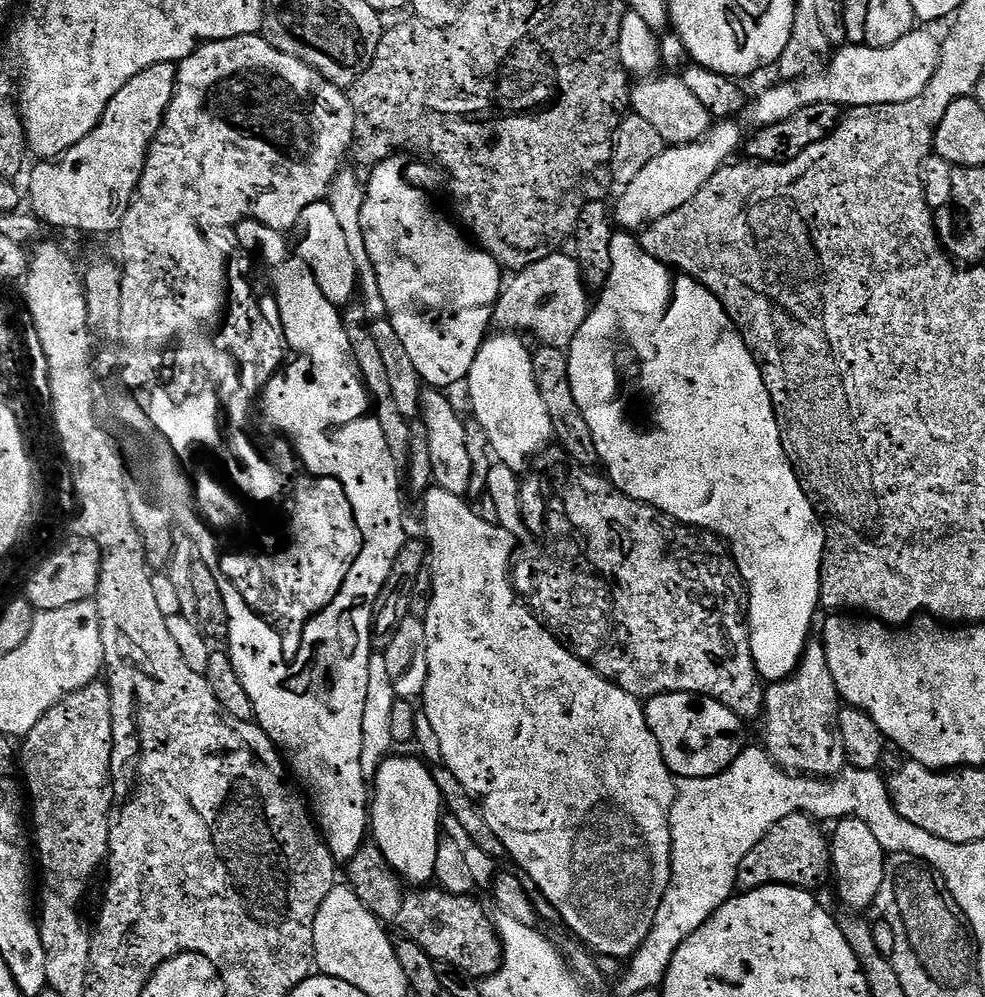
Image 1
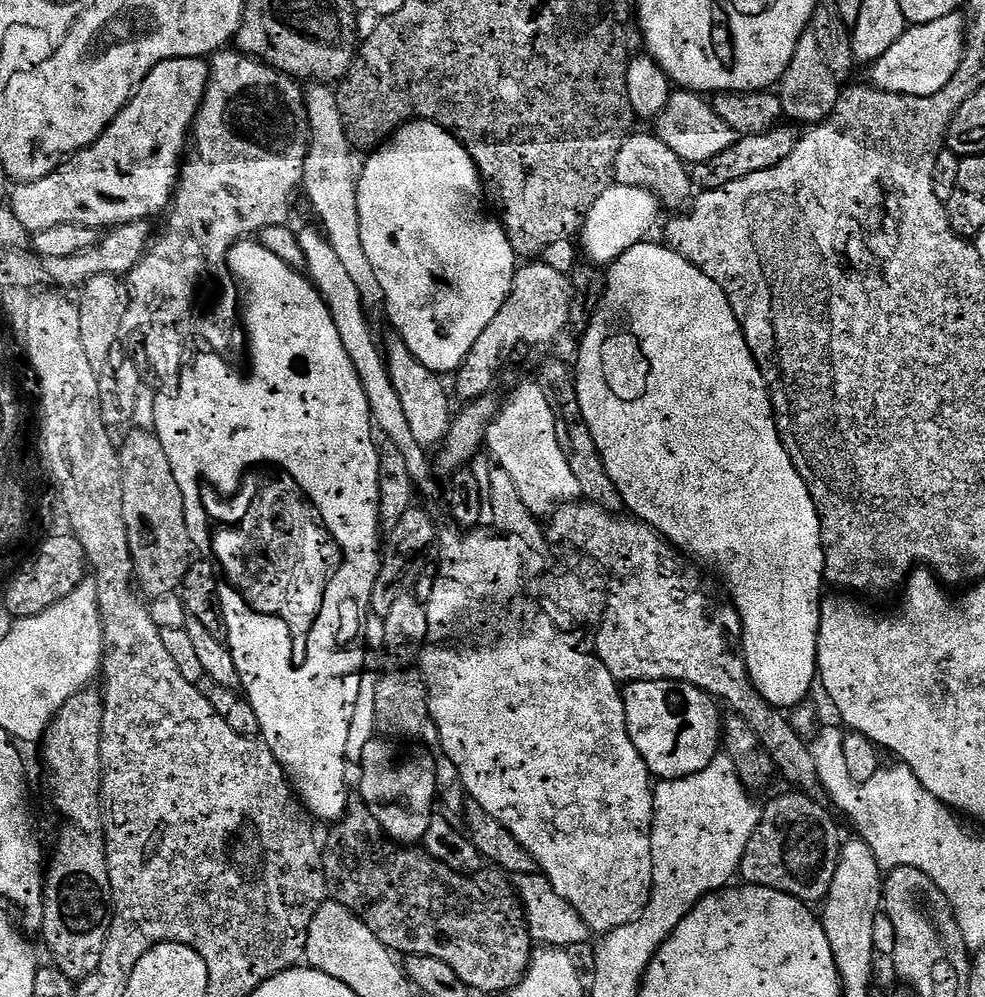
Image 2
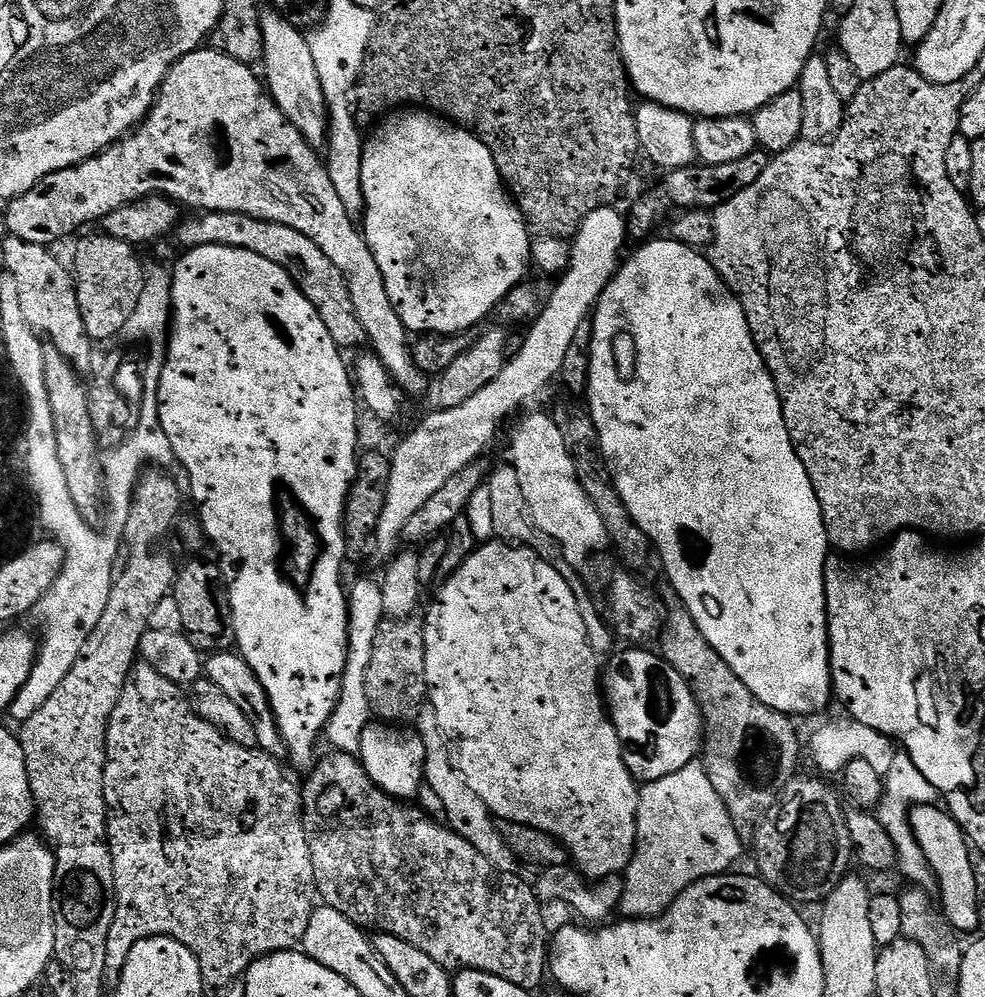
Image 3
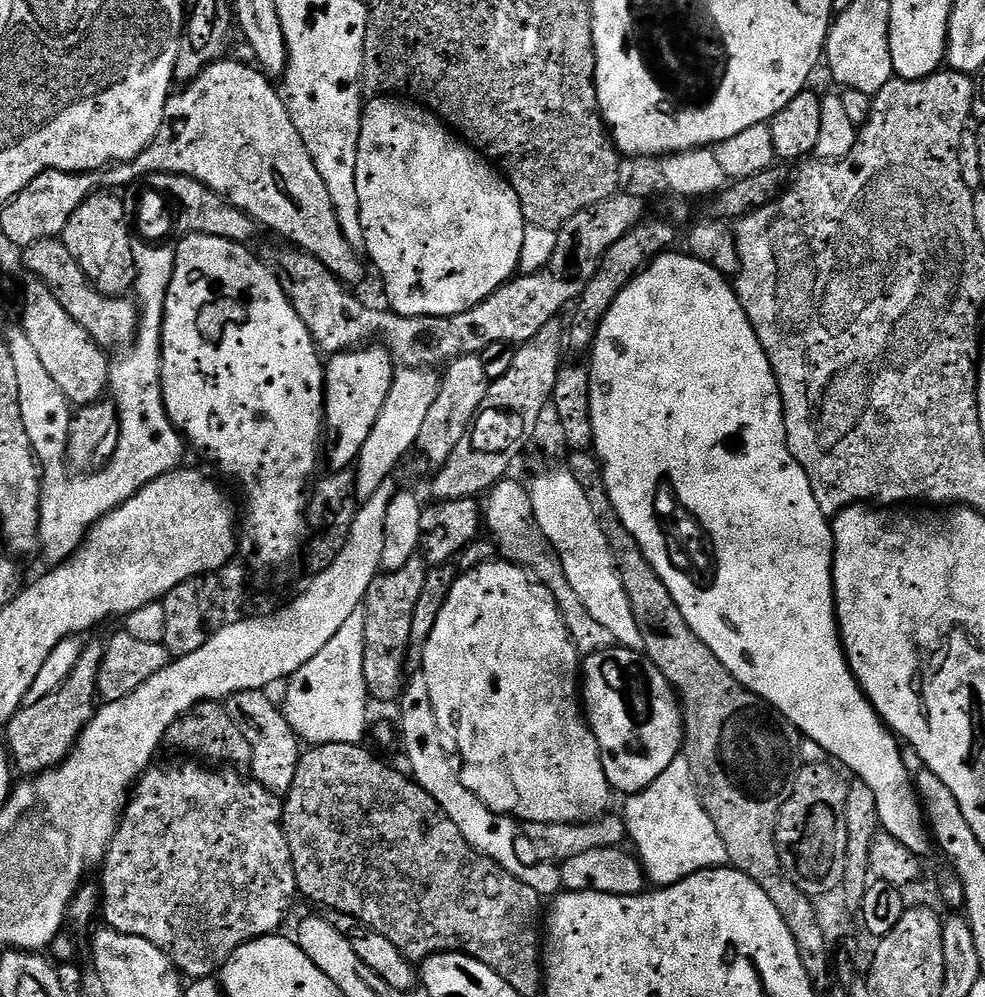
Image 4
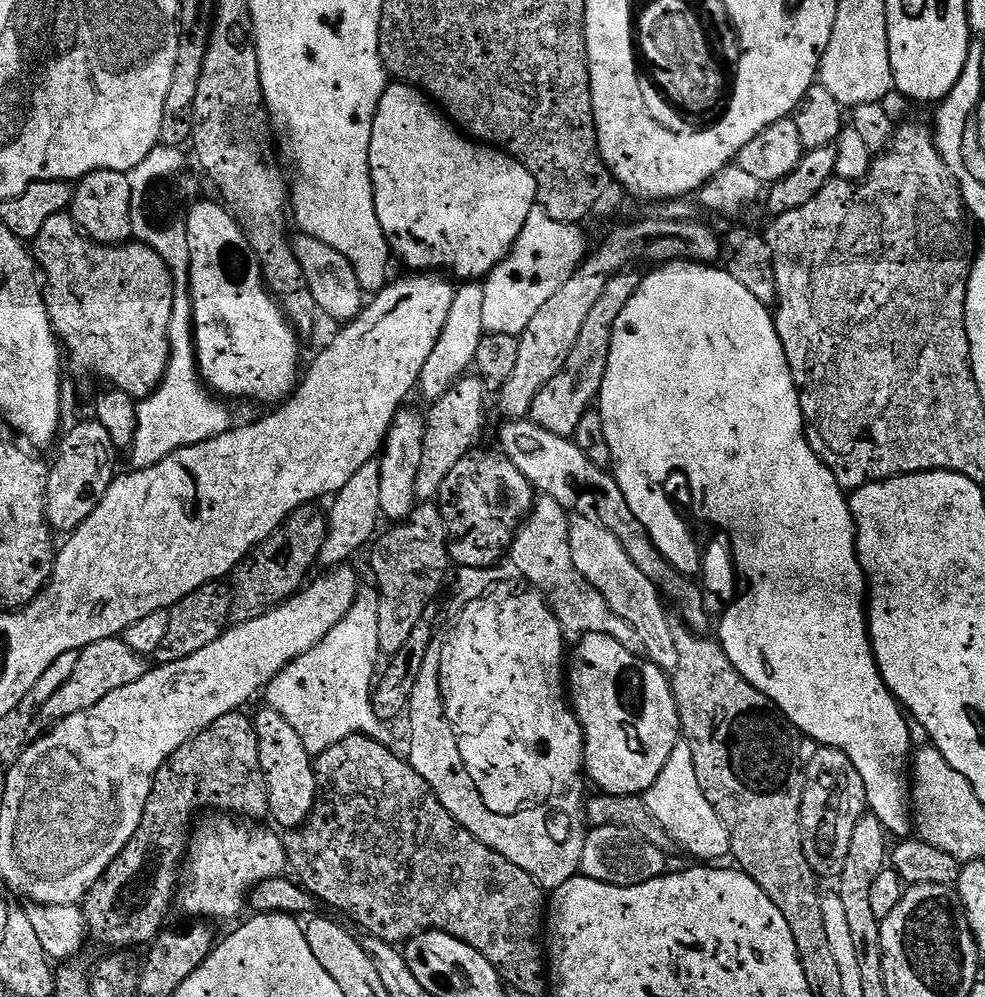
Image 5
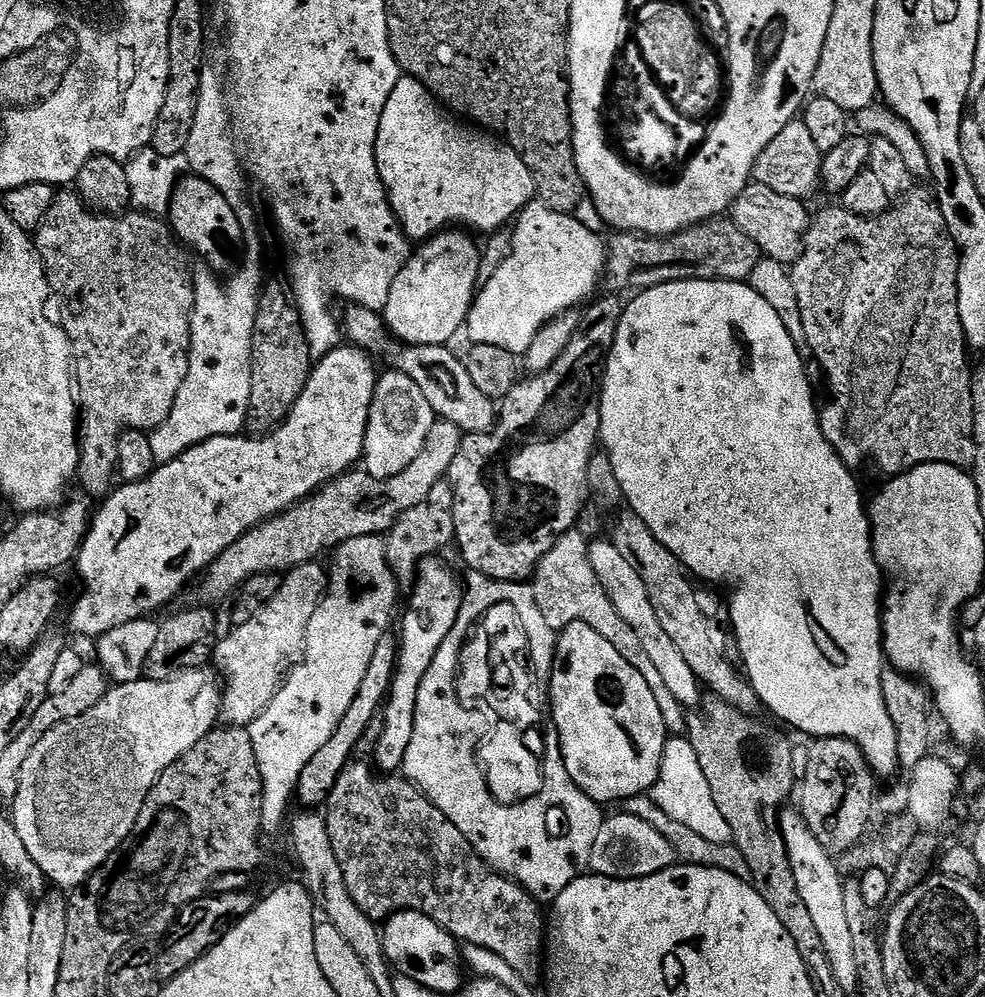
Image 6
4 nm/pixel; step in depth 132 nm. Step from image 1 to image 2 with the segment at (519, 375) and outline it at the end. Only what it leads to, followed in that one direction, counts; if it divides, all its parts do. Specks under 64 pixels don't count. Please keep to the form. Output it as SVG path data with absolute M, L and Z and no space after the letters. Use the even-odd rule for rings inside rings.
M534 382L524 384L508 400L508 405L501 407L495 420L488 426L486 448L499 468L506 470L510 478L514 478L514 486L518 486L518 494L522 494L522 502L538 518L547 517L556 511L561 504L570 504L581 499L578 478L574 478L566 454L562 454L562 446L558 446L556 419L550 410L550 402L546 402L546 394Z

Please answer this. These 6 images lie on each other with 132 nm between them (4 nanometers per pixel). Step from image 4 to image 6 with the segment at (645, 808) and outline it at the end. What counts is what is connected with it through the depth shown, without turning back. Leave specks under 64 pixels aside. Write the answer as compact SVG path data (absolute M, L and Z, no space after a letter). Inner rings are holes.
M672 738L664 747L664 761L652 787L651 797L670 818L690 826L701 838L719 844L732 843L730 822L722 818L722 810L718 810L718 802L714 802L714 794L710 794L710 782L706 782L706 774L702 772L702 762L698 762L698 754L694 754L692 741L687 738Z

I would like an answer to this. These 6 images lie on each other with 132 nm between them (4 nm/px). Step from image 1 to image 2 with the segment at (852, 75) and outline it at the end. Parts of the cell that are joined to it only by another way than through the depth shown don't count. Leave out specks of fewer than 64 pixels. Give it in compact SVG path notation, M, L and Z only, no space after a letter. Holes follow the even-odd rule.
M955 11L946 18L938 18L938 22L917 24L905 30L902 38L871 65L871 83L883 92L897 92L903 96L929 96L941 92L950 78L954 78L964 57L966 20L960 15Z

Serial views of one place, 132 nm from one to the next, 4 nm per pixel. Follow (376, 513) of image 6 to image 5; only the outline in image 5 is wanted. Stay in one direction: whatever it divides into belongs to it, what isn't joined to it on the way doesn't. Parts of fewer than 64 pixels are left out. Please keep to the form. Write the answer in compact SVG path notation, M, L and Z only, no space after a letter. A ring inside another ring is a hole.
M475 374L465 375L452 385L445 396L435 401L426 412L426 431L424 449L422 450L422 466L416 479L416 499L420 502L432 502L442 490L442 482L450 475L450 470L462 462L462 458L477 447L476 439L484 428L484 395L486 389Z

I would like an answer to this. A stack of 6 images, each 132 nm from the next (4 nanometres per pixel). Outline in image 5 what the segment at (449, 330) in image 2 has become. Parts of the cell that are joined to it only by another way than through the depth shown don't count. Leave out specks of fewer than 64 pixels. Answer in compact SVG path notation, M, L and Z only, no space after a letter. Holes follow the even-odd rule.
M403 82L389 83L378 102L370 138L370 174L378 222L389 249L400 255L408 267L405 269L436 274L452 268L451 275L460 282L485 279L485 269L476 268L476 256L506 259L522 233L523 223L538 204L534 174L522 162L469 138L425 93Z

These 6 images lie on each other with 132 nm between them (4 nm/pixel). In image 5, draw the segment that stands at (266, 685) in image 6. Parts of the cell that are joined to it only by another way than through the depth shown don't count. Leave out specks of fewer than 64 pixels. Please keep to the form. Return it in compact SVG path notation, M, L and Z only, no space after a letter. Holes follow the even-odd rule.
M379 459L366 462L346 486L337 492L331 501L332 512L327 513L328 517L328 537L322 546L322 554L318 561L319 567L324 570L331 570L347 565L348 560L359 548L367 549L370 541L377 535L376 527L382 524L380 515L380 503L382 491L382 474L380 473ZM376 532L376 533L375 533ZM373 535L373 536L372 536ZM372 536L372 537L371 537ZM369 539L369 540L368 540Z

